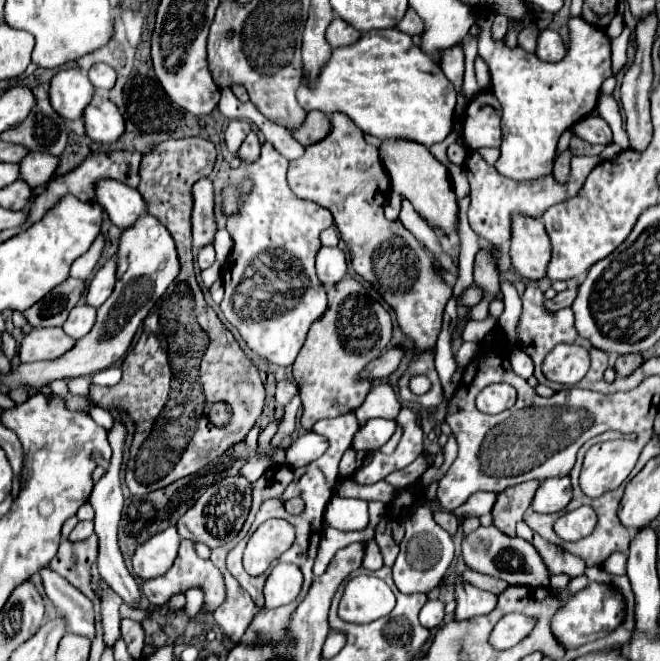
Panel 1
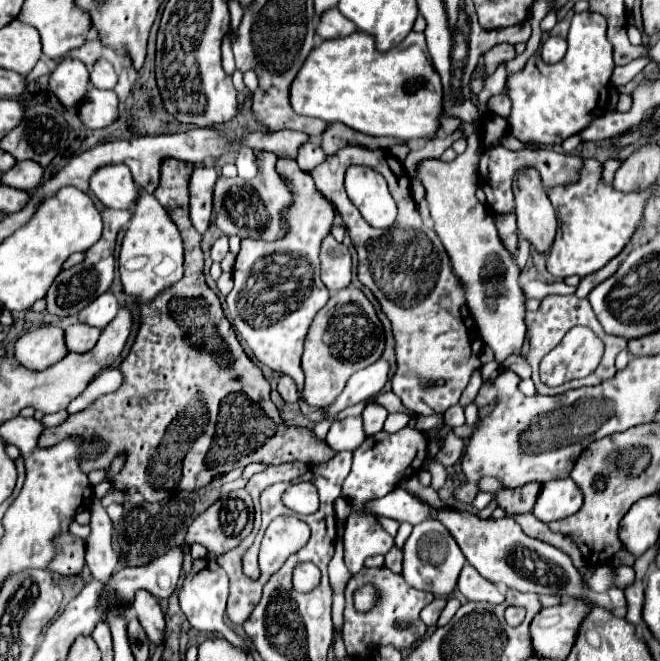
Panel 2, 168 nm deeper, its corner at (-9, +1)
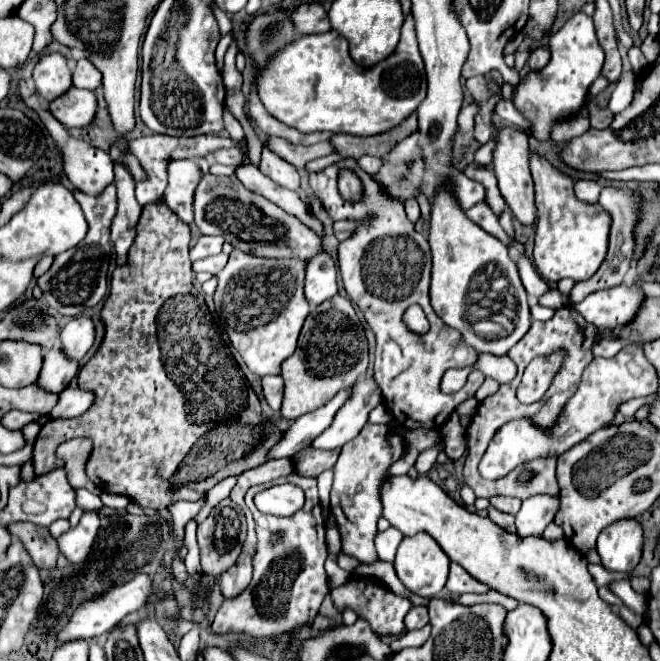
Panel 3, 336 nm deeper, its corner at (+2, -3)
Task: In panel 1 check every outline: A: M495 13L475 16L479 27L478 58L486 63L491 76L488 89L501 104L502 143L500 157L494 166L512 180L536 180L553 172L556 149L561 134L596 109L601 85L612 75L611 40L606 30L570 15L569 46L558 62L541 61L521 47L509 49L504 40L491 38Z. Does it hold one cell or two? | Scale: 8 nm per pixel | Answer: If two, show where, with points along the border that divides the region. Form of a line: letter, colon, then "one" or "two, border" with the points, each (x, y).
A: one

